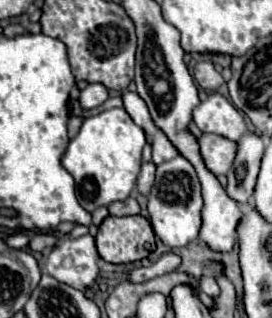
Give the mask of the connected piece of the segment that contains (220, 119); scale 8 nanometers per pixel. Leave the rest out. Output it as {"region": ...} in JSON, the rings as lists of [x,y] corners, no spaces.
{"region":[[[210,93],[192,113],[194,123],[202,133],[216,133],[238,141],[246,133],[242,113],[220,93]]]}

